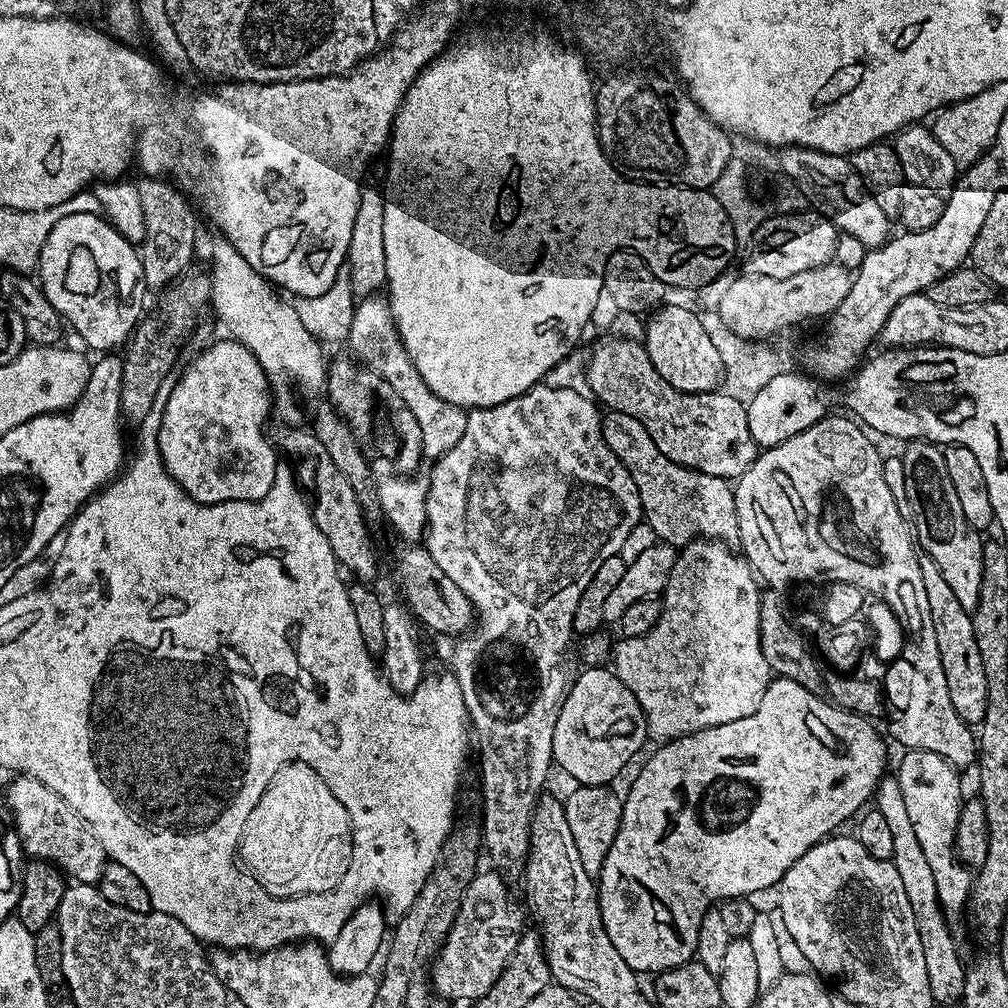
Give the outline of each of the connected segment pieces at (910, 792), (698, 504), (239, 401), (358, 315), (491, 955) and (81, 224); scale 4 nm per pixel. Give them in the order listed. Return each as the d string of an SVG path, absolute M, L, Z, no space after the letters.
M913 748L903 753L900 760L900 772L898 779L902 786L902 799L906 801L906 810L910 814L910 823L914 825L914 834L918 834L918 843L922 846L923 853L926 854L926 863L930 870L934 870L934 884L938 886L938 898L944 905L945 913L965 911L968 895L972 893L973 873L967 864L960 862L960 857L956 855L956 831L958 830L958 816L962 803L960 796L960 776L961 773L953 768L946 758L938 754L930 754L926 750Z
M609 411L603 421L606 446L614 450L630 478L634 478L643 519L654 530L657 541L673 546L691 544L693 540L739 541L736 494L729 481L666 458L666 454L654 446L654 438L646 434L646 426L642 426L638 418L630 418L630 414Z
M239 339L220 340L212 344L184 373L163 401L164 417L160 420L160 453L169 476L176 479L194 498L203 504L221 504L231 500L260 500L274 486L278 467L277 449L273 441L264 437L264 423L268 420L268 407L274 400L268 396L270 381L262 370L258 358Z
M383 295L370 296L363 302L357 303L354 322L350 326L346 344L347 347L352 347L351 355L359 363L381 376L386 382L390 382L394 394L398 394L398 398L402 398L402 402L410 406L410 414L414 414L414 419L422 429L425 461L435 462L442 454L458 446L458 438L466 434L468 412L438 398L438 394L434 394L434 390L430 390L430 386L422 382L422 374L418 374L410 354L406 354L406 346L398 334L392 311Z
M496 870L484 871L477 871L470 882L470 890L466 890L466 898L462 898L458 918L430 969L430 983L439 999L441 996L444 1000L475 1002L482 998L482 994L498 982L498 974L502 974L526 931L524 912L519 902L508 893L500 877L503 875Z
M70 214L62 218L50 230L46 238L46 246L42 246L40 263L38 265L38 283L44 292L44 297L58 310L61 320L69 329L72 328L96 351L96 354L108 354L116 347L127 345L131 335L136 330L145 315L144 271L137 245L122 238L113 224L109 224L103 215Z

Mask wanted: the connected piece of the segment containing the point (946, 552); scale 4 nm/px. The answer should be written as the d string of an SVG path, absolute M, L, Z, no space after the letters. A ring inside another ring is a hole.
M914 440L905 448L908 449L902 452L902 459L906 470L906 508L910 513L914 539L919 551L929 556L938 570L942 570L942 578L946 578L950 591L958 597L958 603L972 613L978 606L978 594L982 594L982 550L985 541L962 515L958 494L946 470L944 448L930 440Z

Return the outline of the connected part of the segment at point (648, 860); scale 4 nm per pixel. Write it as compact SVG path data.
M776 676L770 682L766 694L762 694L762 702L758 705L758 710L754 710L754 714L747 718L738 718L738 722L726 722L722 726L698 730L661 743L661 748L645 762L644 769L629 786L628 796L623 797L620 829L614 838L614 846L610 846L610 854L606 854L606 862L602 862L598 877L602 922L606 926L606 934L610 934L610 942L614 942L614 950L622 954L626 966L630 966L637 974L659 974L667 968L677 968L689 963L695 957L698 946L698 926L702 926L702 918L713 906L725 900L752 898L755 897L755 892L764 892L767 888L775 889L786 870L790 870L790 866L794 866L794 862L798 862L798 858L802 858L806 850L843 829L840 827L848 819L851 821L865 807L863 804L867 800L869 803L875 797L876 788L886 775L884 767L888 764L888 748L872 724L875 723L871 719L837 708L823 695L806 690L806 686L798 686L798 682L790 682L790 678Z

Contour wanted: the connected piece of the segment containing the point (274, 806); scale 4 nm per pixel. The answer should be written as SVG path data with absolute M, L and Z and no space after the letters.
M300 761L283 764L250 810L238 854L259 884L276 899L332 892L353 858L349 812L310 765Z

